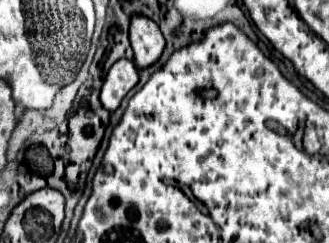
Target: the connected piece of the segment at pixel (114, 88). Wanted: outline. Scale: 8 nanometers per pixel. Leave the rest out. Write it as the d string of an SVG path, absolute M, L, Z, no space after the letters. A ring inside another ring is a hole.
M120 58L118 62L114 62L114 66L108 70L102 90L100 90L102 106L106 110L114 112L120 106L122 98L136 86L136 82L138 82L138 70L130 60Z

